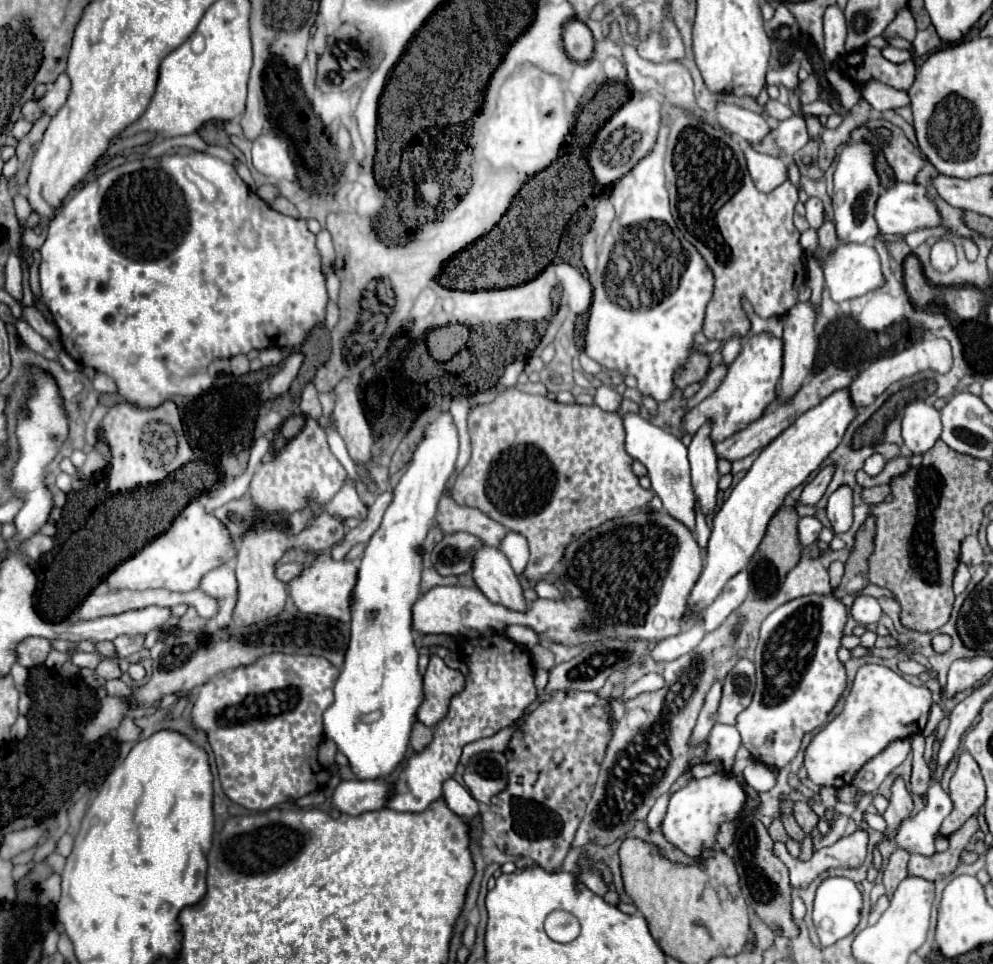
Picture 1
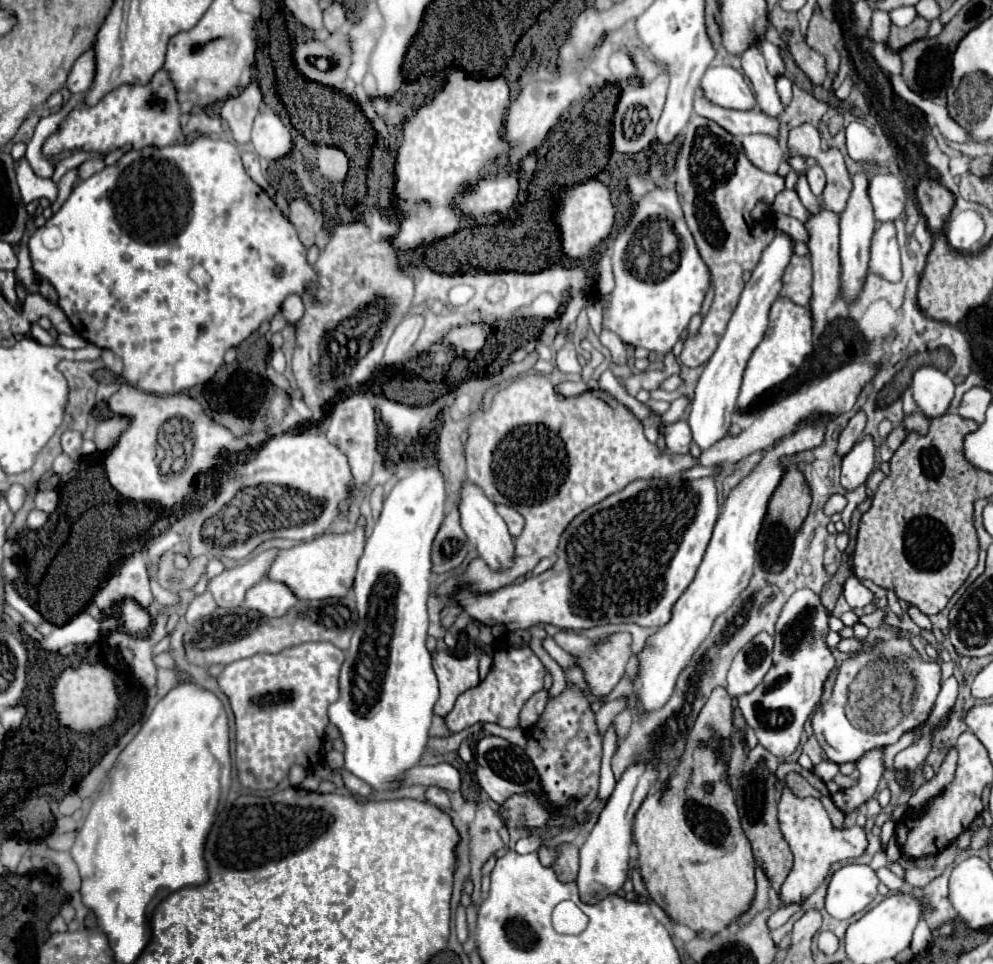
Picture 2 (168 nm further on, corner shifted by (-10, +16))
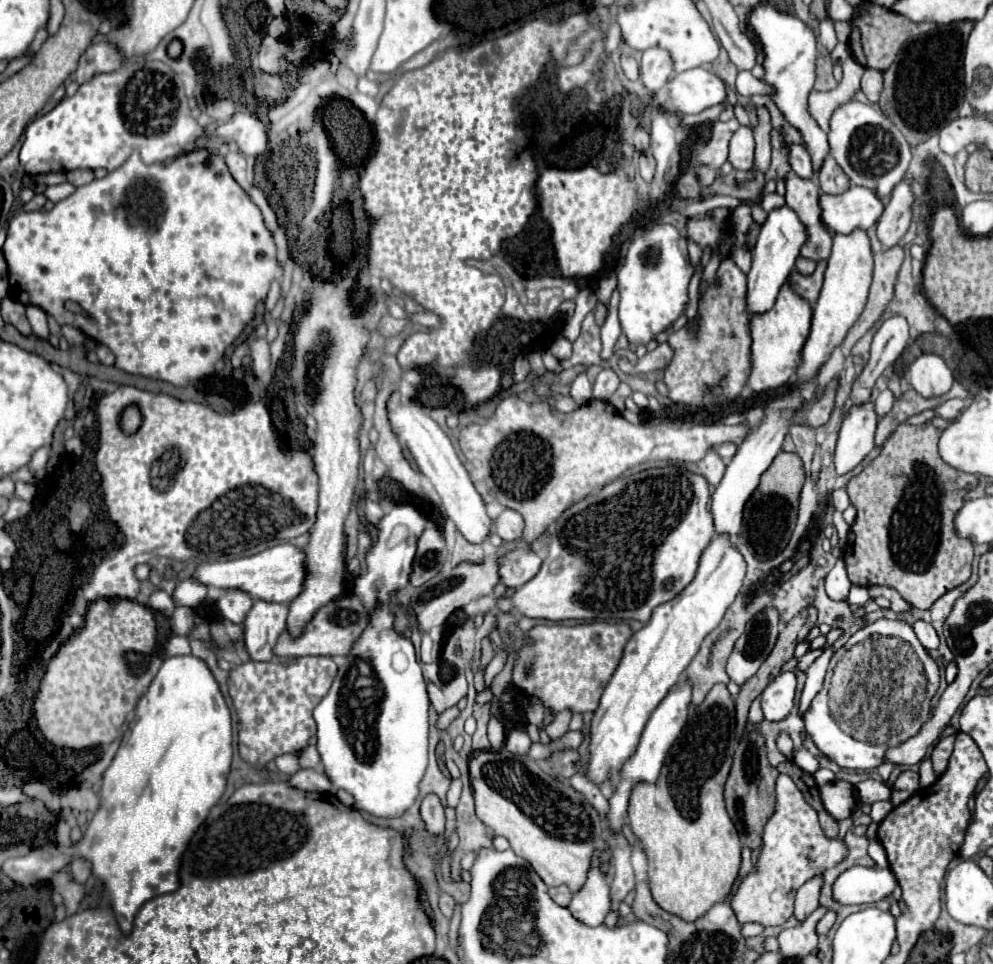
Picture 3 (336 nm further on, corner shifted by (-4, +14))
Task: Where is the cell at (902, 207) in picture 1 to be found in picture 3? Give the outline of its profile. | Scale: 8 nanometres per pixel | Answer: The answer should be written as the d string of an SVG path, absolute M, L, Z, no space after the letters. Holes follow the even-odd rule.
M850 186L842 194L820 194L820 220L826 230L834 234L850 234L852 230L868 230L882 216L884 204L880 198L864 188Z

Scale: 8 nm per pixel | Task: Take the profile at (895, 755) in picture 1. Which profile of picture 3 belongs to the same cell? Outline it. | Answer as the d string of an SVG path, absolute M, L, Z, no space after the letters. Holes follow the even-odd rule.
M834 780L834 782L824 784L820 788L820 798L822 798L826 812L830 816L834 816L836 820L844 820L844 818L852 816L852 810L856 808L854 786L844 780L838 780L838 782Z

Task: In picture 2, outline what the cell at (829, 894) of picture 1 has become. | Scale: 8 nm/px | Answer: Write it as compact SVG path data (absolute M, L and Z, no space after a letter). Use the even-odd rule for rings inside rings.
M846 864L836 870L828 884L826 910L836 920L862 912L878 894L878 876L870 866Z

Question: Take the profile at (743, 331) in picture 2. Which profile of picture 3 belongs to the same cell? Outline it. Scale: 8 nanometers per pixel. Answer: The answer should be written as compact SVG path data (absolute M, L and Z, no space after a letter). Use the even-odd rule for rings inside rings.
M780 206L768 212L766 222L762 224L760 236L756 240L756 246L752 250L752 270L748 272L748 292L746 292L746 304L748 314L766 312L774 306L774 300L778 296L780 286L788 280L796 258L800 256L800 248L808 240L806 226L800 222L796 212L790 206Z

